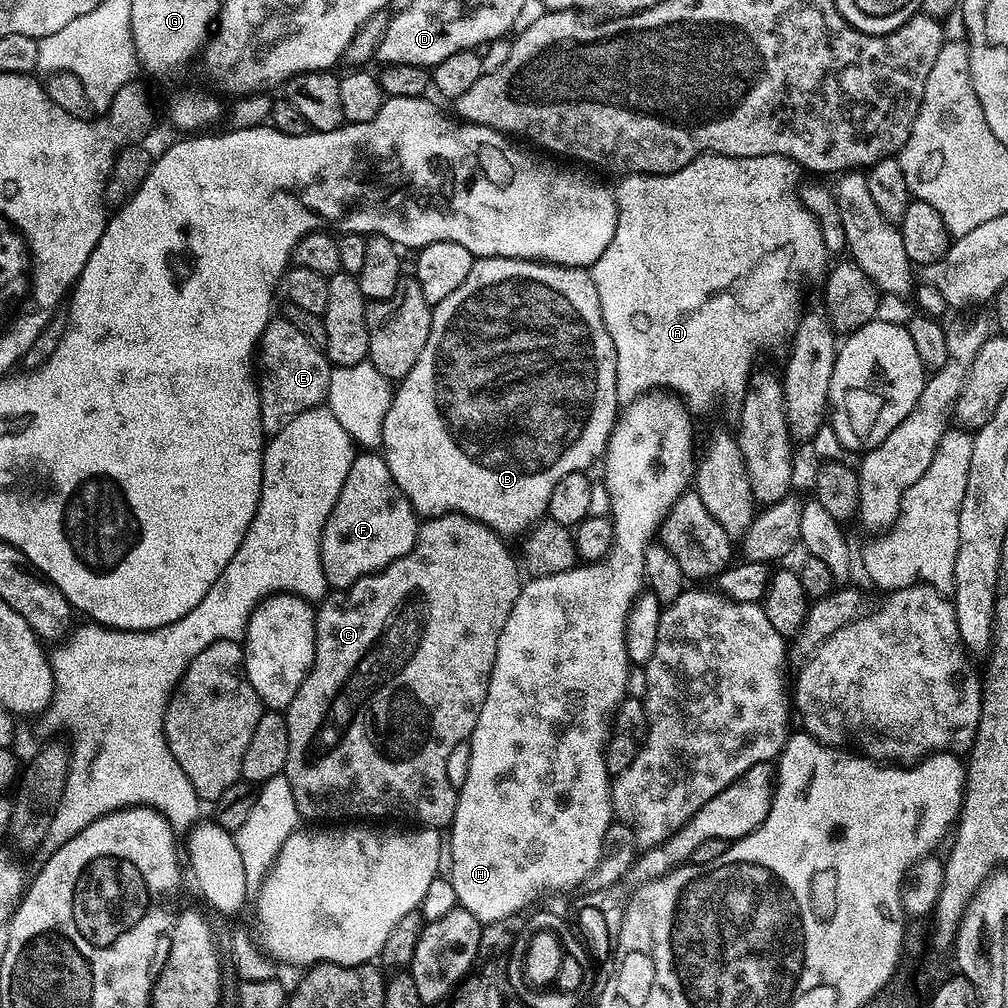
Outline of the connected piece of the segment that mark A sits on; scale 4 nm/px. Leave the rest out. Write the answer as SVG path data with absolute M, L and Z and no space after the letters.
M705 154L694 158L682 170L665 176L646 176L628 174L620 185L615 185L616 213L618 222L610 246L590 265L594 290L598 290L598 302L602 310L602 322L614 342L616 351L616 398L620 402L631 402L637 396L651 390L671 390L686 401L693 413L699 414L703 408L712 408L715 404L739 405L744 392L754 375L752 367L763 352L783 349L791 341L800 322L804 304L804 283L807 280L819 281L829 267L830 254L822 242L822 230L816 216L802 199L801 169L785 156L755 156L738 158L737 156L717 156Z

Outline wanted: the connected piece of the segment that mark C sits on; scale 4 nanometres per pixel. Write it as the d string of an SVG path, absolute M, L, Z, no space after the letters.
M447 512L447 514L445 514L445 516L434 516L434 517L431 517L431 518L428 518L428 519L425 519L425 520L424 520L424 521L423 521L423 523L421 523L421 524L420 524L420 525L419 525L419 527L417 527L417 529L416 529L416 541L415 541L415 542L414 542L414 546L413 546L413 547L412 547L412 549L410 549L410 551L409 551L409 552L407 552L407 553L406 553L406 555L405 555L405 556L403 556L403 557L402 557L402 558L398 558L398 559L397 559L397 560L395 560L395 561L394 561L394 562L390 562L390 563L389 563L389 564L387 564L387 565L386 565L386 567L384 567L384 569L383 569L383 570L381 570L381 571L380 571L380 572L375 572L375 573L374 573L374 574L370 574L370 575L369 575L369 576L363 576L363 577L362 577L362 579L360 579L360 580L359 580L359 581L358 581L358 582L354 582L354 583L353 583L353 584L351 584L351 585L350 585L350 586L349 586L349 587L348 587L348 588L345 588L345 589L343 589L343 590L336 590L336 591L333 591L333 592L332 592L332 593L331 593L331 594L328 594L328 595L325 595L325 597L324 597L324 599L323 599L323 600L321 600L321 601L319 601L319 604L318 604L318 607L317 607L317 608L316 608L316 653L315 653L315 654L314 654L314 662L313 662L313 663L312 663L312 669L310 669L310 671L309 671L309 672L308 672L308 673L307 673L307 674L306 674L306 678L305 678L305 679L304 679L304 681L303 681L303 682L302 682L302 686L298 686L298 694L294 694L294 702L290 702L290 706L289 706L289 707L288 707L288 708L287 708L287 709L286 709L286 719L287 719L287 722L288 722L288 733L289 733L289 734L290 734L290 750L286 750L286 766L285 766L285 767L284 767L284 770L283 770L283 773L282 773L282 774L283 774L283 775L284 775L284 776L285 776L285 777L286 777L286 779L288 779L288 781L289 781L289 782L290 782L290 790L291 790L291 792L293 792L293 793L294 793L294 806L298 806L298 810L299 810L299 811L300 811L300 814L301 814L301 817L303 817L303 819L304 819L304 820L305 820L305 821L308 821L308 822L344 822L344 821L347 821L347 820L344 820L344 819L346 819L346 818L347 818L347 816L397 816L397 818L398 818L398 819L400 819L400 820L413 820L413 821L412 821L412 822L411 822L411 823L412 823L412 824L413 824L413 825L416 825L416 826L423 826L423 827L425 827L425 828L435 828L435 829L437 829L437 830L444 830L444 829L447 829L447 828L448 828L448 827L449 827L449 825L451 825L451 822L452 822L452 819L453 819L453 818L454 818L454 810L455 810L455 809L456 809L456 793L457 793L457 791L458 791L458 790L457 790L457 788L455 788L455 786L453 786L453 785L452 785L452 783L451 783L451 782L450 782L450 778L446 778L446 758L450 758L450 754L451 754L451 753L452 753L452 751L454 751L454 746L458 746L458 745L459 745L459 744L462 744L462 743L465 743L465 741L467 741L467 740L468 740L468 739L469 739L469 737L471 737L471 734L472 734L472 731L473 731L473 730L474 730L474 726L475 726L475 725L476 725L476 723L477 723L477 722L478 722L478 714L482 714L482 702L486 702L486 694L487 694L487 693L488 693L488 687L489 687L489 686L490 686L490 674L491 674L491 673L492 673L492 671L493 671L493 670L494 670L494 658L495 658L495 657L496 657L496 651L497 651L497 650L498 650L498 638L499 638L499 637L500 637L500 635L501 635L501 634L502 634L502 626L506 626L506 618L510 618L510 610L514 610L514 602L518 602L518 594L519 594L519 593L520 593L520 589L521 589L521 587L522 587L522 579L521 579L521 580L520 580L520 572L521 572L521 576L522 576L522 568L521 568L521 565L520 565L520 564L519 564L519 563L518 563L518 560L517 560L517 557L516 557L516 560L515 560L515 558L514 558L514 557L512 557L512 554L511 554L511 552L510 552L510 551L509 551L509 550L508 550L508 549L507 549L507 548L506 548L506 547L505 547L505 546L504 546L504 544L505 544L505 541L504 541L504 540L503 540L503 539L502 539L502 538L501 538L501 537L500 537L500 536L499 536L499 535L497 535L497 533L496 533L496 532L495 532L495 531L493 531L493 529L492 529L492 528L488 528L488 527L487 527L487 526L486 526L486 525L484 525L484 524L482 524L482 523L480 523L480 522L478 522L478 521L477 521L477 520L472 520L472 519L470 519L470 518L469 518L469 516L462 516L462 515L460 515L460 514L458 514L458 513L457 513L457 512Z

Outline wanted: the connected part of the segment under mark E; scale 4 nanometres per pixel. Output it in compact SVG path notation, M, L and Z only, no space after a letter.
M269 319L260 336L254 368L260 389L260 425L265 433L275 434L298 414L321 407L326 401L332 372L328 357L317 344L310 342L306 334L302 334L302 330L298 330L298 326L286 319Z

